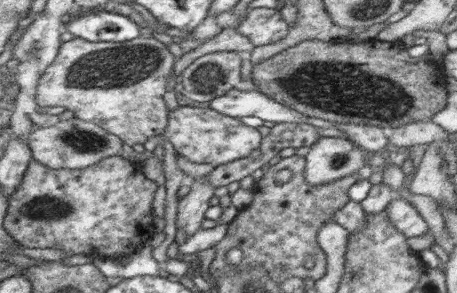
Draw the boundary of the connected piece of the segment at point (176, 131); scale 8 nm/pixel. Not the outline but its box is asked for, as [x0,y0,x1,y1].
[164,105,263,166]

